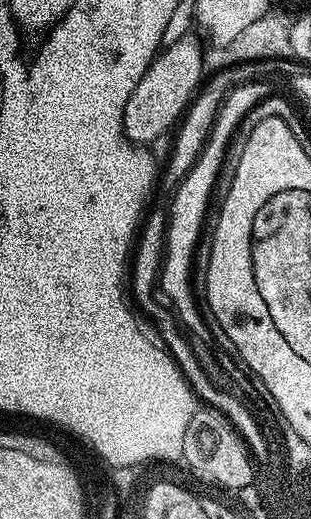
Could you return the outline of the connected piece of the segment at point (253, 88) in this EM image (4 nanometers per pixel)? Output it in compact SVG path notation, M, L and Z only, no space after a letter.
M254 79L249 83L240 84L228 92L226 99L216 115L212 131L202 148L202 151L187 175L173 191L173 198L168 207L167 229L165 231L165 251L159 273L158 286L167 293L172 302L172 308L179 323L193 336L209 337L207 320L202 316L201 307L196 304L190 282L190 268L192 266L192 254L200 234L200 228L204 220L204 214L208 206L208 198L214 186L216 176L220 172L220 166L226 152L226 146L233 139L237 128L258 103L271 95L272 90L266 84L261 84L261 79Z

